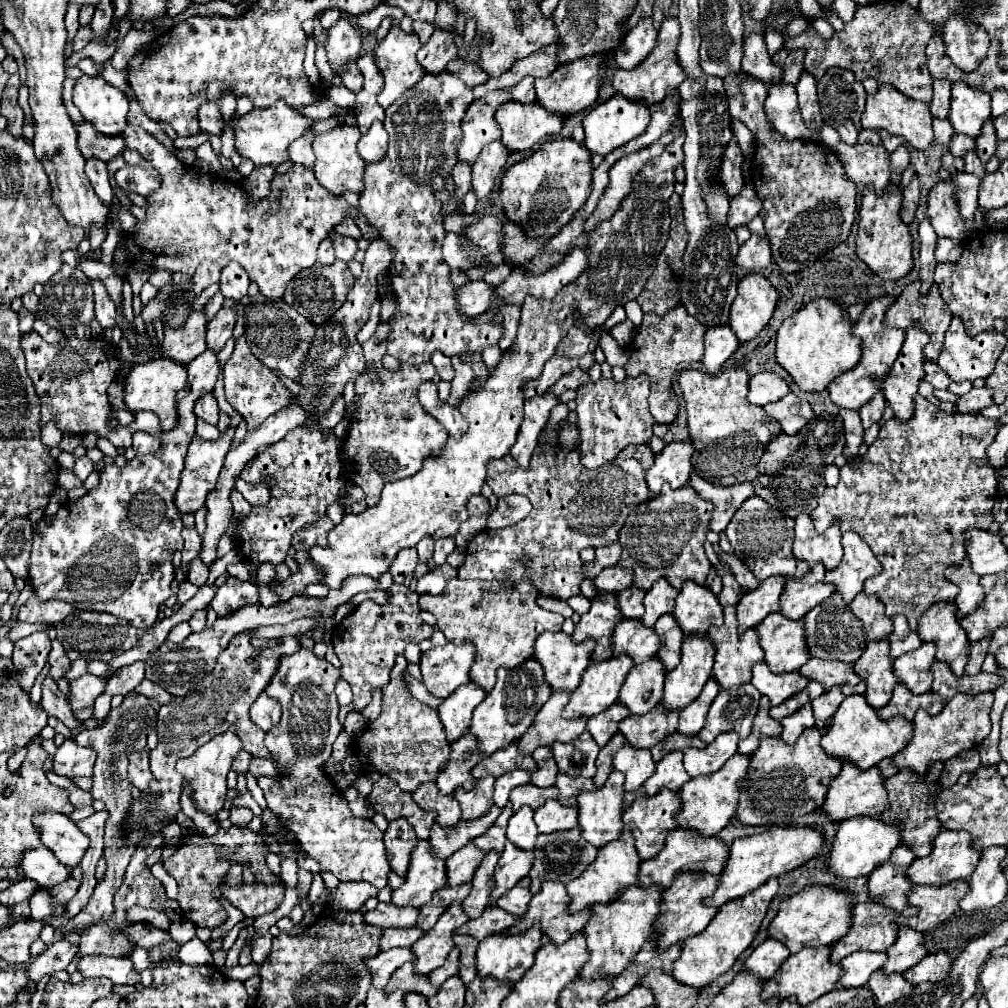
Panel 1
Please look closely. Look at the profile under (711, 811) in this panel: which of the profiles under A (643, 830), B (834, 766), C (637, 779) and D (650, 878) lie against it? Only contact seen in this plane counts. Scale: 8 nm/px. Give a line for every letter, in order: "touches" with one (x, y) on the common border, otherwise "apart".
A: touches (678, 810)
B: touches (739, 789)
C: apart
D: touches (696, 832)

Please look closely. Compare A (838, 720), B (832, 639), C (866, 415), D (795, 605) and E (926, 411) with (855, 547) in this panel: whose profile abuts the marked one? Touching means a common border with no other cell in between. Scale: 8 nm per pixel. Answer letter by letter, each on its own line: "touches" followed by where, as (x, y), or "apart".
A: apart
B: touches (844, 600)
C: apart
D: touches (828, 582)
E: touches (871, 550)

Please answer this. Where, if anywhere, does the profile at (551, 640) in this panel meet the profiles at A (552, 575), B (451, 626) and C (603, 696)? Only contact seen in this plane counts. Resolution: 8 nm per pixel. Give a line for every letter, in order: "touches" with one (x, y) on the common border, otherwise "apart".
A: apart
B: touches (539, 635)
C: touches (581, 677)

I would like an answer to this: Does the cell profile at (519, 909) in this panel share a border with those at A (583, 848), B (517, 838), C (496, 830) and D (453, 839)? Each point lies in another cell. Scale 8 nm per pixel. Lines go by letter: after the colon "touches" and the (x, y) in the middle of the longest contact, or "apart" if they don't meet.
A: touches (528, 885)
B: apart
C: apart
D: apart

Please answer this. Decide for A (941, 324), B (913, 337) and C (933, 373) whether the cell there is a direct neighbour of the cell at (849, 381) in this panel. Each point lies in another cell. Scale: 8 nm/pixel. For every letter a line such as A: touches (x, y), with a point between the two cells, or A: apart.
A: touches (890, 326)
B: touches (894, 362)
C: apart

